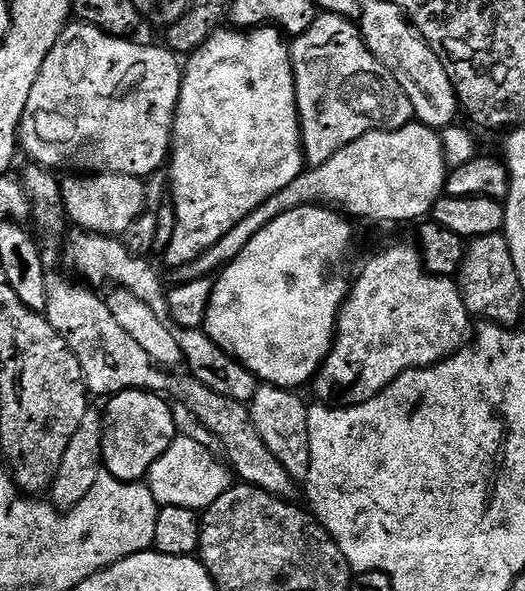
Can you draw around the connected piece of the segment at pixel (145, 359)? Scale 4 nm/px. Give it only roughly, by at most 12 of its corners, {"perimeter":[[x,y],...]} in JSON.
{"perimeter":[[52,272],[48,323],[89,395],[177,398],[243,485],[288,500],[297,479],[245,403],[156,365],[95,289]]}

